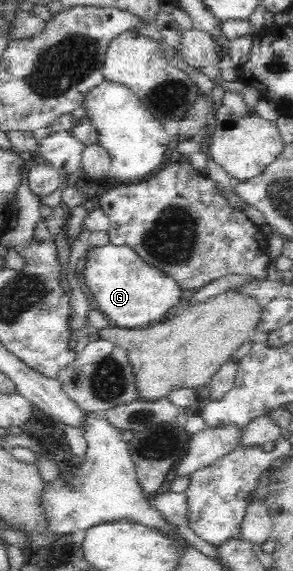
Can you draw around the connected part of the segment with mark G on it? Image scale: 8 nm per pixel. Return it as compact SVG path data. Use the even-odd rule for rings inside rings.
M108 243L104 247L92 247L86 250L86 268L82 274L82 286L89 291L93 305L100 312L108 316L111 327L120 327L124 329L145 328L163 321L169 316L174 308L184 303L184 288L162 269L153 267L128 246L117 246Z

